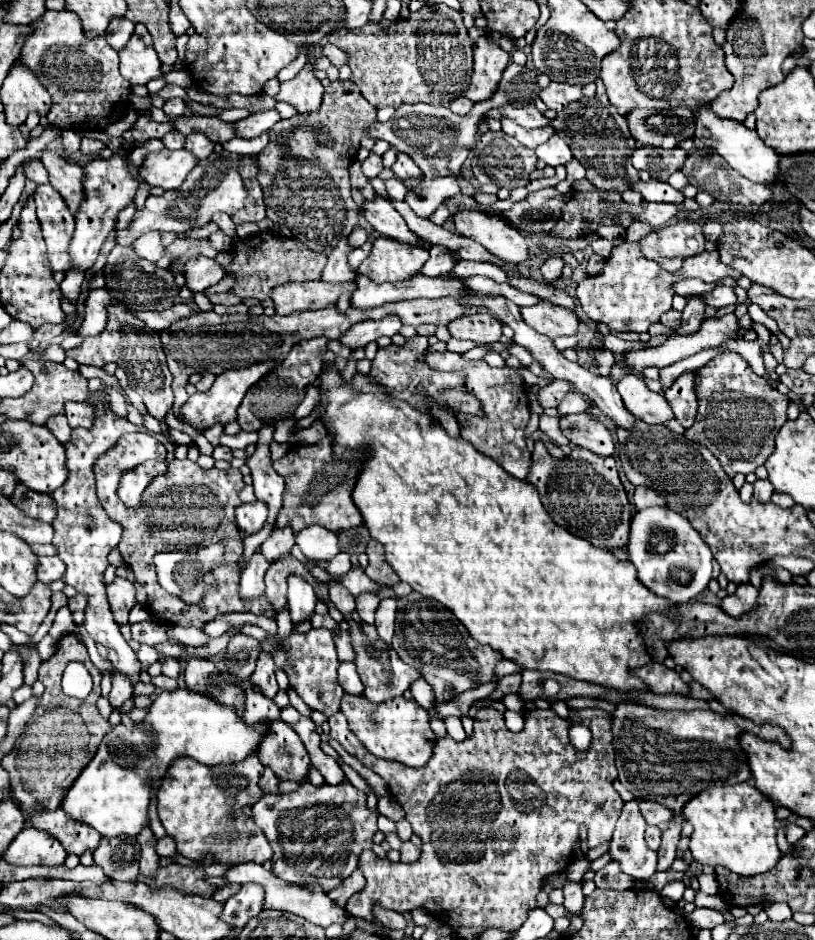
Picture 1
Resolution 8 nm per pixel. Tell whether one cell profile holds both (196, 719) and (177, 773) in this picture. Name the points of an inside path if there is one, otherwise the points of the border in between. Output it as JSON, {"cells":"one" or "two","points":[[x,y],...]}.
{"cells":"two","points":[[161,779],[166,775],[173,761],[177,760],[180,756],[189,756],[200,764],[208,766],[228,765],[239,762]]}

